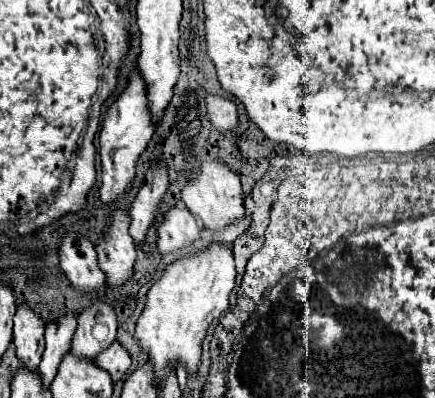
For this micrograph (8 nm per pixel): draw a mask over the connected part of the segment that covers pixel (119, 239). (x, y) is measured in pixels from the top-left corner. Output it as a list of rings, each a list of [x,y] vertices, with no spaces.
[[[115,210],[107,228],[107,234],[103,234],[101,244],[97,246],[97,254],[99,254],[99,266],[107,276],[107,284],[113,288],[123,286],[127,280],[131,280],[133,276],[133,266],[135,266],[135,242],[129,236],[129,216],[125,210]]]

